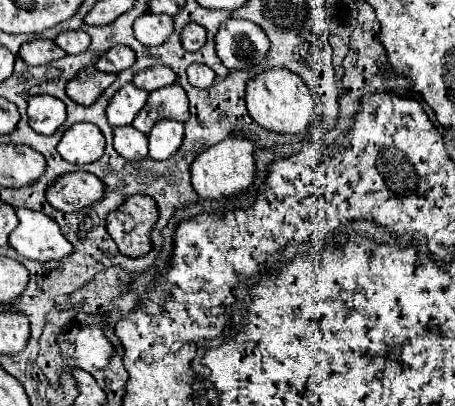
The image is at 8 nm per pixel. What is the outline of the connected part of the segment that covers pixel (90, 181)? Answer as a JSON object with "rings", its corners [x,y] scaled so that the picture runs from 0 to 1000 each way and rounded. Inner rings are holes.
{"rings":[[[165,421],[143,426],[116,446],[116,456],[99,470],[103,495],[130,520],[178,520],[196,500],[213,500],[231,470],[222,441],[200,426]]]}

